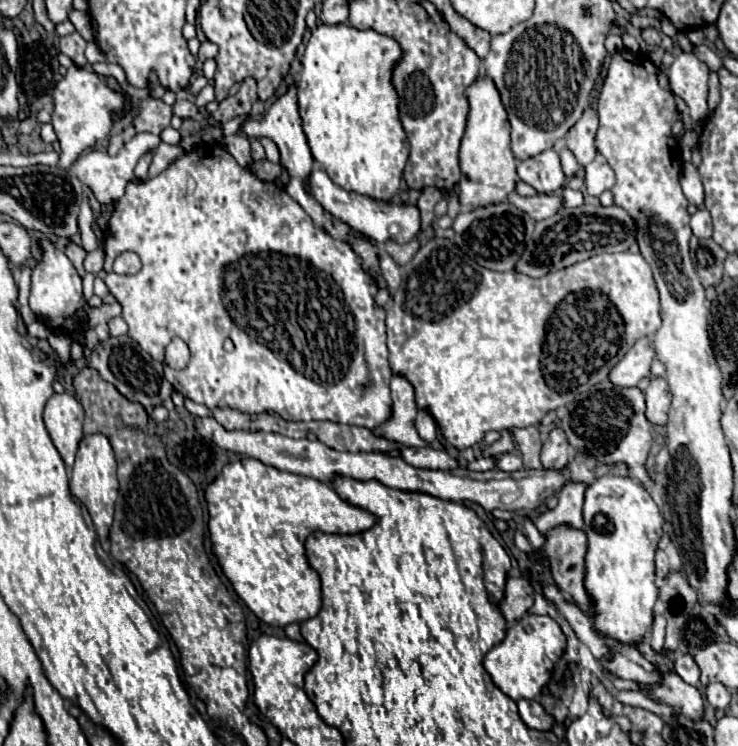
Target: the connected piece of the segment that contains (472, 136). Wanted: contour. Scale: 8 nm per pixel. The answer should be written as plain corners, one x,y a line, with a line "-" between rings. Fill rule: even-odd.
479,76
473,84
465,88
465,96
469,100
469,116
459,148
459,166
463,176
457,186
457,192
461,204
489,206
505,200
507,194
515,190
517,162
509,146
511,124
507,120
507,112
503,108
501,96
491,78

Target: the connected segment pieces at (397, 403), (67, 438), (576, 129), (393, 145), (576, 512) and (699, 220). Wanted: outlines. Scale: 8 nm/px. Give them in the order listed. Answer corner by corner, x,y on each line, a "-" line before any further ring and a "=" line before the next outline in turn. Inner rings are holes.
403,376
391,378
391,398
393,398
393,416
373,430
377,436
385,436
389,440
401,442
405,446
425,446
427,442
415,430
415,392
409,380
=
67,392
53,394
43,412
45,426
49,430
49,436
59,450
63,462
71,468
75,460
75,452
79,446
79,440
83,438
83,406
79,400
=
587,108
583,112
583,116
577,120
577,124
563,138
565,146
575,154
575,158
581,166
587,166
597,154
597,148
595,148
597,126
599,126
597,112
593,108
=
319,24
307,42
301,58
303,70
297,82
299,110
303,132
311,146
311,154
323,164
329,178
349,190
377,200
391,200
399,192
405,162
409,158
409,142
399,120
399,96
391,82
395,64
401,60
401,48
395,38
375,30
357,30
351,24
=
571,482
567,484
561,494
559,494
559,504
555,510
551,510
549,514
541,514
535,522
537,530
541,534
547,534
551,528
557,526
571,526
581,530
583,528
583,516
581,516
581,508
583,508
583,494
585,494
585,484
579,482
=
705,208
697,210
693,216
691,216
691,230
697,238
711,238
713,234
713,226
711,226
711,216

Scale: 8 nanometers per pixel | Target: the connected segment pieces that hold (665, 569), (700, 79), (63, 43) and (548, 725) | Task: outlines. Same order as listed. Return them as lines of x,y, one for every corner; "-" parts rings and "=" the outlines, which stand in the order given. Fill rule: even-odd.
657,550
655,564
657,564
657,576
665,578
669,574
669,560
667,560
667,554
663,550
=
681,52
671,68
667,70
671,92
685,100
689,114
695,122
701,122
709,116
707,108
707,80
709,68
695,54
=
73,32
73,34
69,34
69,36
63,36
61,40
59,40
59,50
63,52
63,54
67,54
77,66
87,66
87,58
85,58
85,40
77,34
77,32
=
519,700
517,706
519,706
519,714
521,714
523,722
529,728
535,728
535,730
551,730
553,728
553,722
555,722
553,716
549,716
539,702

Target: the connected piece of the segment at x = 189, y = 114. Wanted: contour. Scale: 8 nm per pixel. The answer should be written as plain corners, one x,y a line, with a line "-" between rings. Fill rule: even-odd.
177,100
175,106
173,106
173,114
183,118
183,120
185,118
195,118
199,114
199,108
193,102
189,102
189,100

